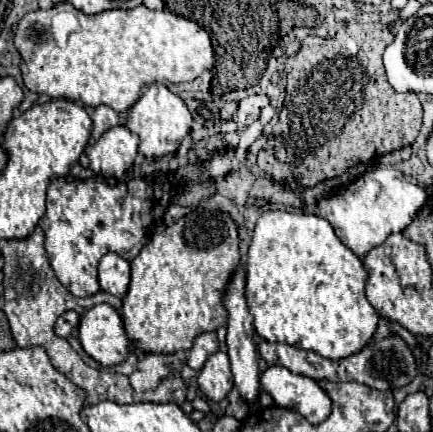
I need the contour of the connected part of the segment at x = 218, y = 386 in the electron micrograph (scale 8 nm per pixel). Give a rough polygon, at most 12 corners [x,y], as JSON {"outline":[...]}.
{"outline":[[213,353],[197,377],[211,401],[233,389],[229,357]]}

